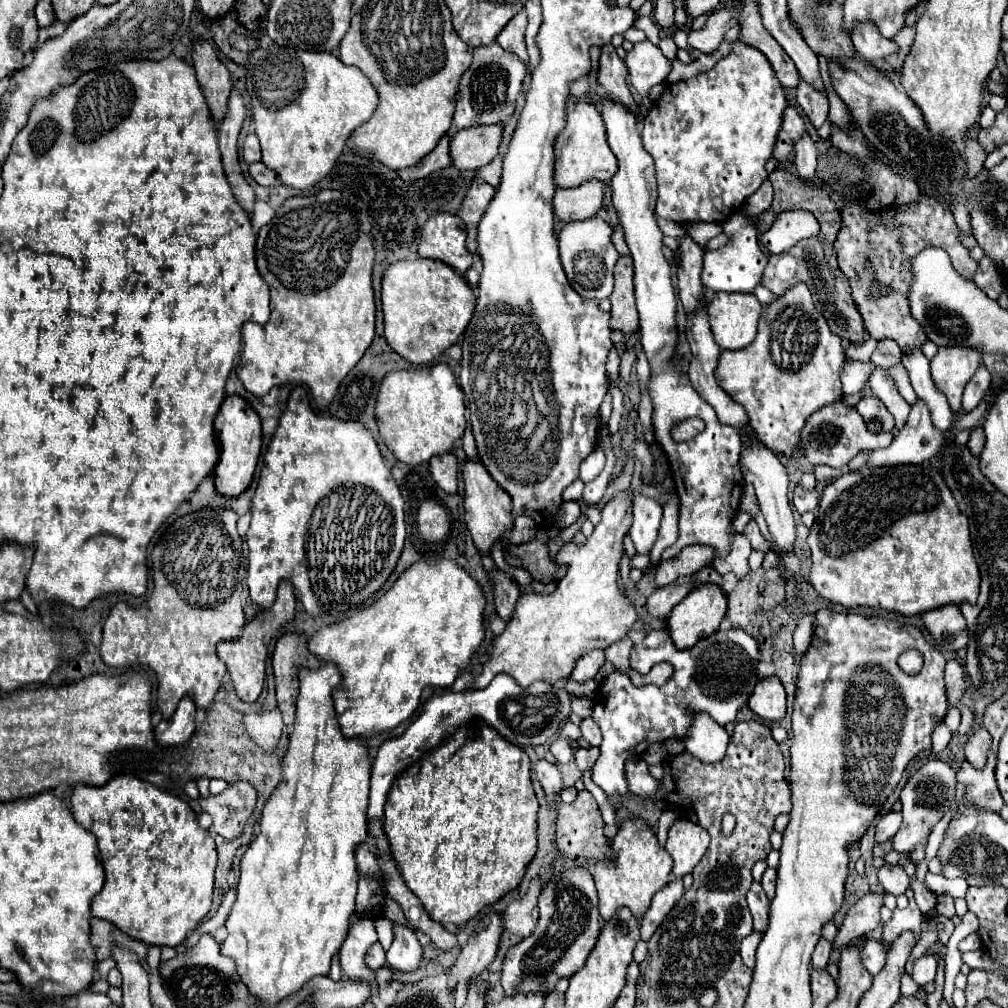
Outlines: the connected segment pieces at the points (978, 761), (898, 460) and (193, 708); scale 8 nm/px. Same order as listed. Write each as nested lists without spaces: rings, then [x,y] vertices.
[[[985,727],[977,729],[973,735],[969,735],[969,741],[965,745],[965,759],[971,765],[985,765],[985,753],[989,753],[991,735]]]
[[[923,401],[911,407],[905,429],[899,431],[893,445],[887,449],[875,449],[867,461],[867,467],[895,467],[895,465],[923,465],[941,453],[945,435],[931,425],[929,411]]]
[[[185,695],[181,699],[177,711],[155,727],[159,745],[165,745],[165,747],[183,745],[195,731],[195,713],[197,713],[197,705],[195,705],[193,697]]]

